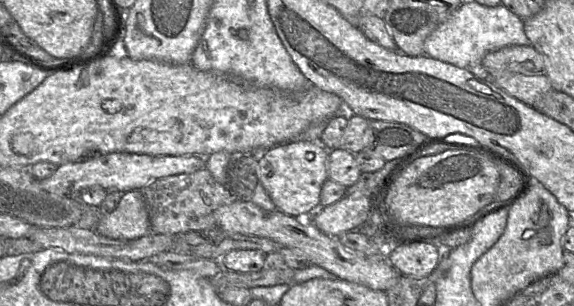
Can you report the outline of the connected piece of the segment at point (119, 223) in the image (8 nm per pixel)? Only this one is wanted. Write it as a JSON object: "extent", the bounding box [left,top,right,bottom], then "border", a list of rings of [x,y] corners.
{"extent":[94,190,151,240],"border":[[[142,190],[122,193],[118,206],[112,212],[100,214],[94,230],[101,236],[114,240],[134,240],[151,232]]]}

